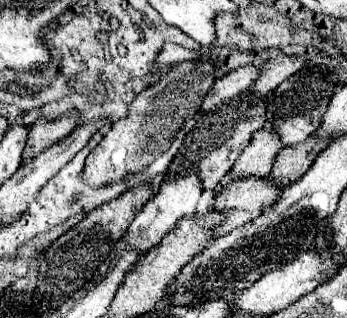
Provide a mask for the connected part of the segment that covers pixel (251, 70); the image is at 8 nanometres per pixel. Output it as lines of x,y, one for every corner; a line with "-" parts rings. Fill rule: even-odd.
247,64
247,66
241,66
241,68
231,70
229,74
221,76
221,78
217,78
215,86
209,90
209,96
205,96
201,110
207,112
209,108
217,108
223,100
233,98
233,96
249,90
257,80
259,70
261,70
261,66

